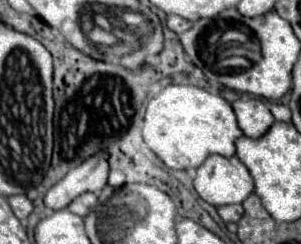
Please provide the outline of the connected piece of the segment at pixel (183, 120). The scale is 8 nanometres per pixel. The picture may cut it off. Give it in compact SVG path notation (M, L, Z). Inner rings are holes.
M169 84L147 104L143 140L169 168L199 168L203 160L211 154L233 156L235 140L241 136L243 130L237 126L237 118L231 104L219 94L211 94L203 88Z

